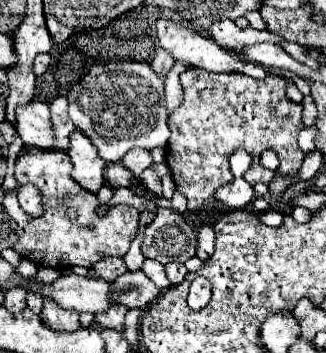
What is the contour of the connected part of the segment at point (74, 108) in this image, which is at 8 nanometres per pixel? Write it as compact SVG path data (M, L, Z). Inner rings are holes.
M97 63L75 87L69 89L69 117L73 125L91 139L99 157L107 163L115 163L121 161L121 157L133 147L155 149L167 145L169 127L163 95L163 81L147 63ZM143 125L159 125L159 129L143 129ZM143 133L151 133L151 141L155 141L155 145L143 145Z

